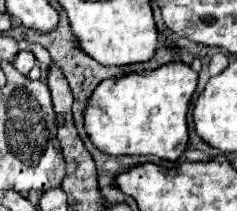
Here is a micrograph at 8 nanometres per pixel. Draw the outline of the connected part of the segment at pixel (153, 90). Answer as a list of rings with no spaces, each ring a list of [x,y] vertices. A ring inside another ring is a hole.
[[[168,63],[152,71],[106,79],[94,89],[84,109],[84,129],[90,141],[108,155],[154,155],[176,161],[188,147],[186,113],[196,91],[198,73],[184,63]]]

